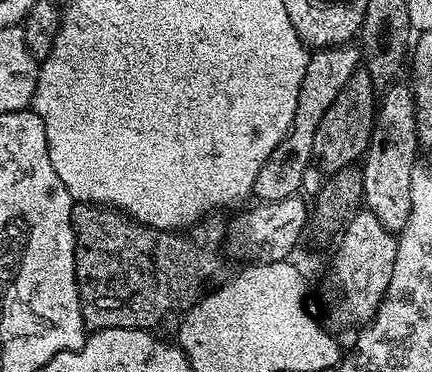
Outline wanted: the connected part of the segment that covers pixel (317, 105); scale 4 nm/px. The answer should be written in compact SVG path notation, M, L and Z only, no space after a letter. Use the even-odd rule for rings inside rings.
M359 46L321 47L313 50L308 57L306 77L302 77L302 85L298 93L298 109L294 113L292 128L288 137L280 142L270 153L266 165L258 173L252 186L252 195L266 203L277 203L286 197L297 194L304 183L304 174L308 171L308 162L313 162L314 133L318 133L318 121L330 109L334 97L342 93L342 85L350 81L350 77L361 66L362 51Z

